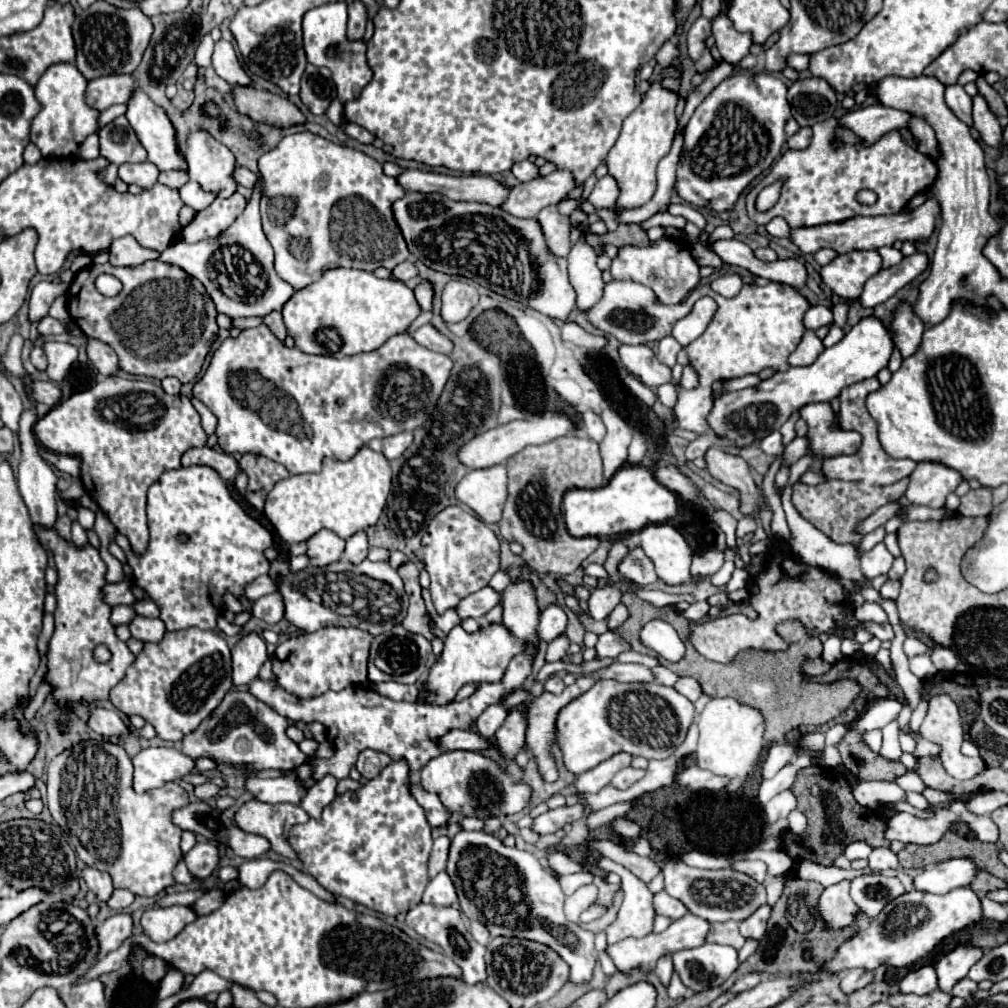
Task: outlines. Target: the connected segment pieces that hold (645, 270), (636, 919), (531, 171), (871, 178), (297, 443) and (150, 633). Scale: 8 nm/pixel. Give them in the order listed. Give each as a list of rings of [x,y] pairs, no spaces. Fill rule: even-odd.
[[[660,238],[656,242],[650,242],[648,246],[626,244],[618,248],[618,256],[612,260],[610,272],[614,280],[630,280],[652,288],[658,302],[680,302],[700,282],[698,274],[700,266],[690,250],[692,246],[686,240],[674,240],[674,238]]]
[[[598,860],[602,870],[610,870],[622,876],[624,900],[618,910],[618,918],[604,930],[608,944],[620,942],[624,938],[642,938],[644,934],[652,932],[654,922],[654,906],[652,906],[652,892],[648,886],[638,880],[630,870],[612,862],[612,860]]]
[[[522,160],[522,162],[516,162],[510,172],[520,180],[520,182],[530,182],[538,176],[538,168],[530,162],[530,160]]]
[[[836,118],[818,122],[818,126],[812,126],[812,130],[814,136],[810,146],[804,150],[788,150],[786,154],[782,154],[772,166],[770,174],[746,196],[748,216],[756,224],[768,224],[772,218],[782,216],[790,224],[790,228],[810,228],[830,222],[844,222],[854,216],[900,214],[908,200],[912,200],[916,194],[926,192],[938,176],[938,166],[934,170],[936,162],[930,156],[920,154],[916,148],[908,146],[898,130],[884,134],[870,146],[858,140],[858,154],[852,154],[856,150],[856,136],[850,130],[842,128]],[[782,176],[786,176],[788,180],[780,190],[778,202],[766,212],[756,210],[756,198],[760,190],[764,190],[768,184],[774,184]],[[860,190],[876,192],[878,202],[874,206],[860,204],[856,200],[856,194]]]
[[[260,324],[240,332],[238,338],[228,336],[218,346],[204,376],[194,384],[192,394],[218,418],[216,436],[218,446],[224,452],[266,456],[282,464],[290,474],[304,474],[318,472],[322,458],[350,460],[358,448],[366,446],[372,438],[384,438],[422,426],[422,422],[430,418],[430,410],[434,410],[450,370],[452,360],[446,354],[418,346],[410,334],[396,334],[372,352],[332,358],[310,356],[298,348],[286,348],[266,324]],[[402,370],[406,370],[406,382],[396,380],[396,376],[402,376]]]
[[[140,614],[134,616],[128,628],[130,628],[130,634],[142,642],[160,642],[166,632],[166,626],[160,618],[146,618]]]

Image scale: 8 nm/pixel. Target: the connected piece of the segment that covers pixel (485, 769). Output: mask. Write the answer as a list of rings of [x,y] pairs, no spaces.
[[[442,752],[436,758],[432,758],[426,766],[420,770],[420,784],[426,792],[434,792],[442,798],[442,804],[456,812],[460,810],[464,816],[476,816],[486,820],[492,816],[504,816],[520,812],[530,802],[530,788],[522,782],[514,782],[510,774],[498,766],[498,762],[492,762],[490,758],[484,758],[476,752]]]

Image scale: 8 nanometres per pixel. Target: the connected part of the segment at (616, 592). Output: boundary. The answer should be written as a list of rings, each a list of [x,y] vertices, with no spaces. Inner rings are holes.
[[[608,584],[604,588],[596,588],[592,592],[592,596],[588,598],[588,614],[594,618],[594,620],[604,620],[616,604],[620,604],[620,598],[622,598],[622,590],[614,584]]]

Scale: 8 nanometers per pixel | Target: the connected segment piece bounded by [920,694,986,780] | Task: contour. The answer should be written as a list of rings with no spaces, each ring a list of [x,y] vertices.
[[[940,694],[938,698],[930,698],[926,718],[924,718],[922,726],[920,726],[920,734],[926,740],[930,740],[930,742],[934,742],[934,744],[940,746],[940,760],[942,760],[944,770],[950,776],[954,776],[958,780],[970,780],[970,778],[974,778],[974,776],[978,776],[980,772],[986,770],[984,760],[980,760],[980,758],[968,758],[968,756],[962,756],[960,754],[960,744],[964,740],[964,730],[962,730],[962,722],[960,722],[958,708],[956,708],[956,704],[952,702],[950,696]]]

